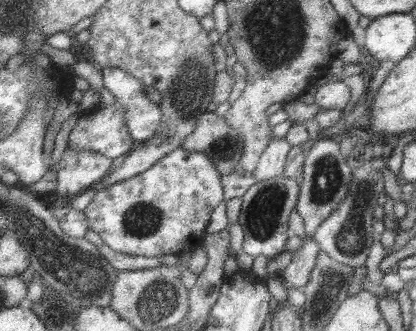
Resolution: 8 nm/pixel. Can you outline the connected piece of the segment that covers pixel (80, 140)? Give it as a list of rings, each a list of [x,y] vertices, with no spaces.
[[[116,100],[113,104],[105,105],[99,103],[92,109],[82,110],[79,112],[79,118],[75,123],[73,130],[69,134],[67,146],[73,151],[95,151],[110,159],[126,156],[133,150],[135,140],[131,137],[127,124],[127,110],[123,104]]]

